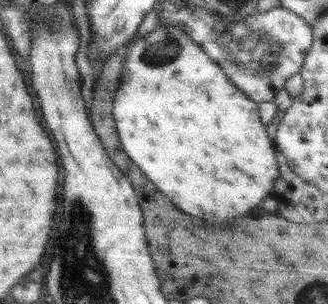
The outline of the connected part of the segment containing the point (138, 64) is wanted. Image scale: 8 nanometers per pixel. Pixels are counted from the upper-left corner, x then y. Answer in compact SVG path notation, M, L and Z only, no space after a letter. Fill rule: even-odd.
M159 23L159 26L148 33L145 38L141 38L141 40L133 38L124 63L122 80L114 97L112 112L118 129L118 137L127 157L137 165L137 168L149 181L156 185L160 192L168 197L177 209L195 218L203 219L207 226L220 227L228 221L235 221L237 218L247 216L252 209L262 204L265 197L273 195L273 183L279 178L279 167L277 167L277 159L275 159L277 150L273 141L267 136L267 126L261 121L258 103L249 99L239 88L235 87L231 79L228 79L223 73L220 65L213 61L194 41L191 41L180 27Z

